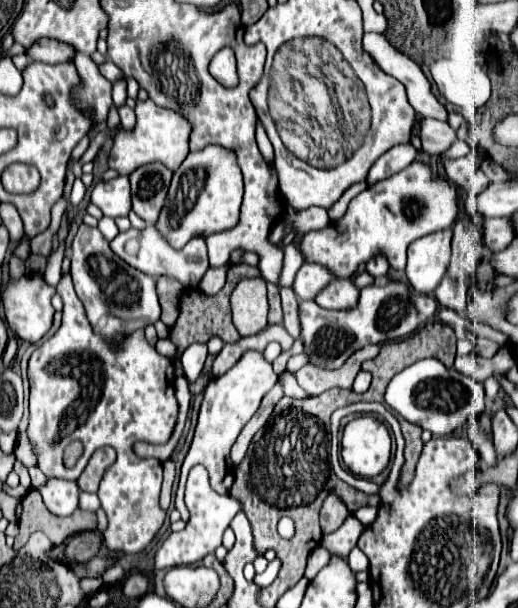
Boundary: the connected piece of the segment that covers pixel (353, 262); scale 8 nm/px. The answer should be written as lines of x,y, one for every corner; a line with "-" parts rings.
413,162
395,176
365,188
351,202
343,218
329,222
323,230
311,230
299,240
299,250
305,262
315,262
331,270
335,278
351,278
359,264
365,264
377,252
389,258
393,270
403,270
407,246
431,232
451,228
459,216
457,188
431,172
423,162

